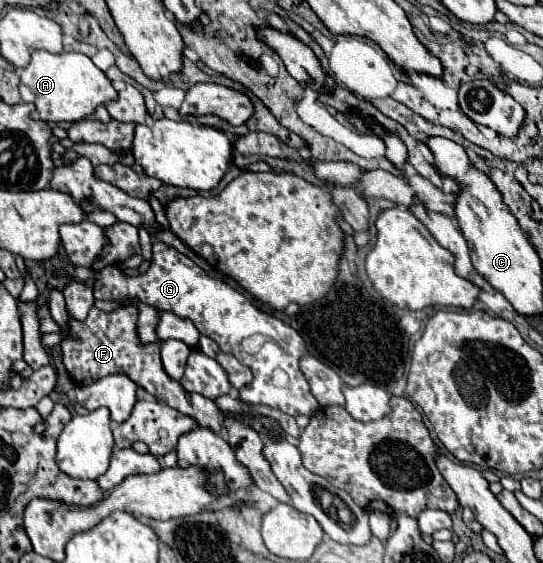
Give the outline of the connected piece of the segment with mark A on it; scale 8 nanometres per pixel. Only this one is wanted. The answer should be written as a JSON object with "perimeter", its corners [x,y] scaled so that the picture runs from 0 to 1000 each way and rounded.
{"perimeter":[[[68,87],[68,91],[57,94],[57,112],[39,130],[35,165],[39,165],[39,176],[46,183],[61,183],[68,190],[64,197],[68,197],[72,211],[87,215],[87,218],[94,218],[94,215],[98,218],[112,218],[112,215],[134,218],[142,211],[157,211],[182,187],[215,176],[215,162],[204,155],[204,144],[197,140],[197,133],[186,123],[179,123],[160,98],[153,98],[153,94],[109,94],[109,98],[98,98],[98,94],[79,91],[79,87]]]}

